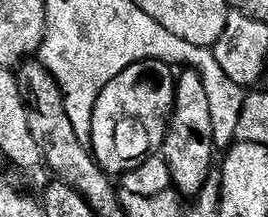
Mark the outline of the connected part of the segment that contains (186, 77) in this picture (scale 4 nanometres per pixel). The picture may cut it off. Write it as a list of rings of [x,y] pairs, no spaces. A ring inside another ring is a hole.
[[[183,68],[174,82],[174,111],[166,126],[164,156],[174,180],[173,188],[179,194],[197,195],[206,186],[216,165],[216,150],[212,140],[212,107],[204,95],[204,87],[193,69]],[[182,73],[182,74],[181,74]]]

